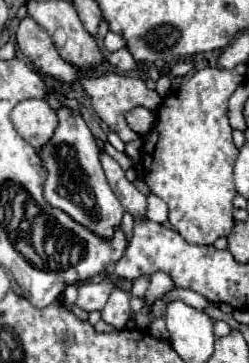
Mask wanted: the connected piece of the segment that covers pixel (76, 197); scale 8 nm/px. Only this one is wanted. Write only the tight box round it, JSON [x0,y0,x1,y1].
[37,107,125,239]

